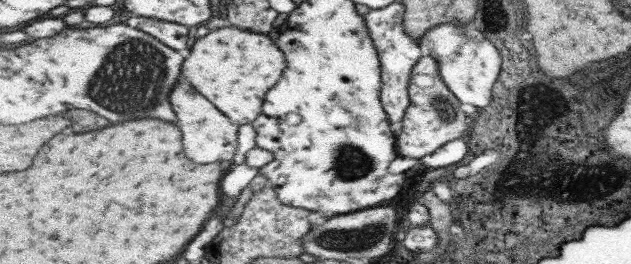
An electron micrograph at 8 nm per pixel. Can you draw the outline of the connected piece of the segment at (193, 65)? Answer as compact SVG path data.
M229 23L196 40L182 75L237 125L253 124L263 113L267 92L278 85L288 68L286 53L269 34L242 30Z

